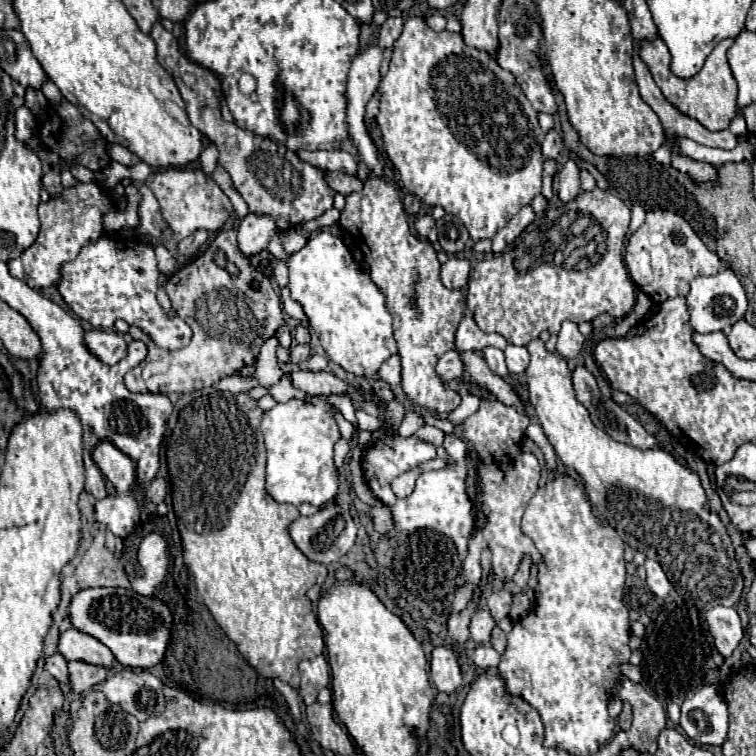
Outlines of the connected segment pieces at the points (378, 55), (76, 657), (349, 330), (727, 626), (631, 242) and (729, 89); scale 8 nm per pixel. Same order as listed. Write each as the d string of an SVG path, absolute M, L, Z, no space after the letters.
M370 45L368 49L364 49L362 53L358 53L352 61L352 67L350 67L350 73L348 73L348 89L346 89L346 97L348 97L348 125L350 125L350 137L354 139L364 163L376 173L376 175L382 175L382 165L376 157L376 145L374 141L368 137L366 133L366 127L364 127L364 109L366 109L366 103L372 99L376 87L378 87L378 81L380 81L380 67L382 67L382 49L378 45Z
M74 627L60 635L58 651L66 657L66 661L86 661L88 665L102 665L104 669L114 669L116 665L116 659L108 647L90 635L82 635Z
M318 231L310 243L288 261L288 287L292 297L302 303L310 327L316 331L326 355L344 371L358 377L374 377L388 357L398 353L392 337L392 317L386 311L384 295L362 271L340 237L330 231Z
M718 605L706 613L706 623L714 637L716 649L720 651L720 655L724 659L728 659L744 635L744 629L742 629L736 609Z
M646 211L644 223L628 239L626 245L626 267L634 283L654 301L664 303L674 297L688 295L690 279L698 275L716 275L720 271L720 259L700 243L700 237L694 233L690 223L674 211Z
M656 39L652 43L642 43L640 57L648 65L656 85L660 87L662 95L668 103L672 103L682 115L698 121L708 131L722 131L730 127L730 121L738 115L738 103L736 103L736 83L730 71L730 65L726 61L726 51L734 39L724 39L714 47L714 51L708 55L702 71L694 75L694 79L678 79L670 71L670 53L666 51L666 45L662 39Z

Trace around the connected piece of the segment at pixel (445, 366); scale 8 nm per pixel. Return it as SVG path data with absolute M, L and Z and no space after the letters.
M456 349L444 353L436 365L436 373L444 379L444 381L452 381L452 379L458 379L462 377L464 373L464 363L462 363L462 357Z

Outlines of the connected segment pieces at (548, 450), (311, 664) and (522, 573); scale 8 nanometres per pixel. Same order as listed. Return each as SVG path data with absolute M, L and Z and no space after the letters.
M532 421L532 423L526 427L524 435L526 435L528 439L532 439L532 441L542 449L542 453L544 453L544 457L546 457L546 463L548 463L548 469L556 469L556 455L554 455L554 449L550 447L550 443L548 443L548 439L546 439L542 427L540 427L536 421Z
M320 655L314 659L301 661L299 672L301 682L298 693L305 705L311 705L316 701L318 691L330 683L330 665L326 663L324 655Z
M524 555L524 559L520 561L520 567L518 567L518 571L516 571L516 575L514 575L514 579L512 579L512 581L514 581L522 591L526 591L526 593L530 595L530 599L532 599L532 601L535 601L536 592L528 587L528 573L530 573L530 565L532 565L530 555Z

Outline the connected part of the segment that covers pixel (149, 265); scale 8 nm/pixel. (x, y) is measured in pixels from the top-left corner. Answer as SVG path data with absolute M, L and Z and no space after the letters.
M102 235L94 243L82 247L74 261L62 265L56 287L64 303L94 329L108 331L116 319L124 319L128 325L146 331L162 349L182 349L190 343L192 331L178 315L170 319L158 305L158 275L152 245L131 238L114 240Z

